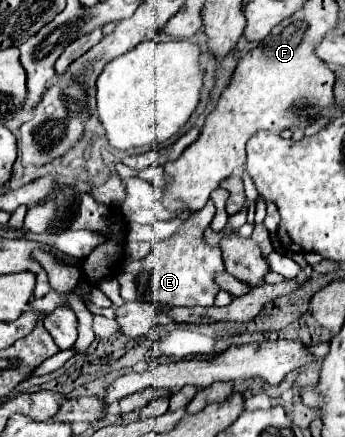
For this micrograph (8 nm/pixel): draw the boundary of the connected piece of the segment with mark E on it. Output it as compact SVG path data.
M212 200L206 202L206 206L192 214L190 218L184 220L184 224L166 240L158 242L152 252L142 258L142 260L126 260L122 264L122 270L118 272L118 282L120 282L120 296L124 300L142 300L142 302L150 302L150 304L158 304L158 306L212 306L216 294L220 292L220 286L216 284L216 274L224 272L224 264L222 264L222 254L218 246L210 246L204 238L204 230L208 228L208 224L214 218L214 204Z

